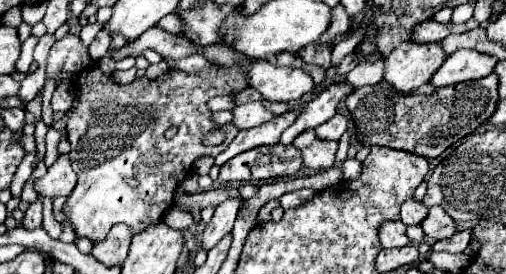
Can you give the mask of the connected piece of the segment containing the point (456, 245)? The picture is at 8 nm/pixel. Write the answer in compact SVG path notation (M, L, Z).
M462 230L462 232L458 232L458 234L454 234L452 240L438 240L438 242L432 246L432 250L436 250L436 252L460 254L460 252L464 252L466 246L470 244L470 238L472 238L470 230Z

